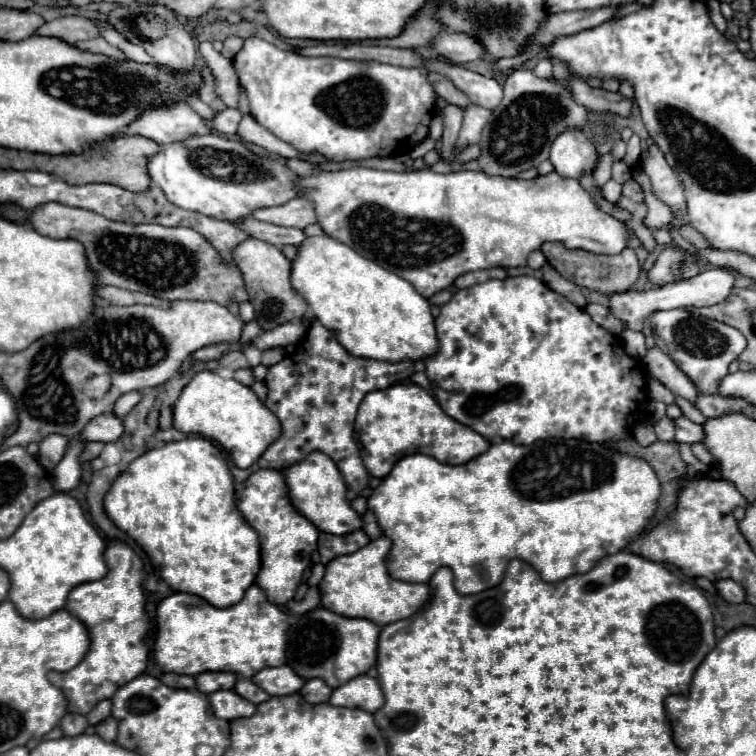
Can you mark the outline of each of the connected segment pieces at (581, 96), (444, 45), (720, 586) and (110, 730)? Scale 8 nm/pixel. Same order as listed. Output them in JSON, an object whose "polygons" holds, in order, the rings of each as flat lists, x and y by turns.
{"polygons":[[[565,80,565,84,571,88,571,92,575,92,575,100,579,100,579,104,587,106,589,110,615,112,619,116,631,116,633,100,621,96,619,92,591,88,583,80]],[[441,32,435,42,433,42,433,50,435,54,439,54,441,58,453,62,453,64,465,64,465,62,473,62,473,60,479,60,485,56,485,46,465,34,465,32]],[[721,580,715,582,719,596,731,604,743,604,745,602,745,590,741,584,737,584,735,580]],[[113,716,105,718,103,722,99,722,95,726,95,734,101,736,103,740,107,740,107,742,115,742,115,736,117,736,117,720]]]}

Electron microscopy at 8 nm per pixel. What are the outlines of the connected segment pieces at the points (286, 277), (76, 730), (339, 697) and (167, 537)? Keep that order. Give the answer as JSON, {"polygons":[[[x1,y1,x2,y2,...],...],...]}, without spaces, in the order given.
{"polygons":[[[249,238,233,250,233,260,245,276,249,302,255,306,255,320,263,330,277,328,291,320,301,320,305,316,307,302,291,286,291,260,287,260,279,248,257,238]],[[65,714,63,720,61,720,61,730,63,730,63,736,79,736,83,734,87,728,87,718,81,716,81,714]],[[361,674,347,684,339,686,331,694,331,704,345,708,361,708,365,712,375,712,383,706,383,692,375,678]],[[185,438,185,440,179,440,179,442,167,442,163,444,161,448,153,448,153,450,147,450,143,456,135,458,129,468,125,472,121,472,115,482,111,484,109,492,105,494,105,500,103,500,103,506,105,506,105,512,107,516,113,520,113,524,123,530,127,536,131,536,141,548,143,552,149,556,149,562,161,570,161,578,175,590,175,592,187,592,187,594,195,594,195,596,201,596,203,600,207,600,211,606,215,608,229,608,233,604,237,604,245,590,255,582,255,576,259,572,259,566,261,566,261,556,259,556,259,538,257,538,257,532,241,518,241,514,237,512,235,504,233,504,233,498,235,498,235,484,233,484,233,476,227,468,227,462,221,454,221,450,207,438]]]}

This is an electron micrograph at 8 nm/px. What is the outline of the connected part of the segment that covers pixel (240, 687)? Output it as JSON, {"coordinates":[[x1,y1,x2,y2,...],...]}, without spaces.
{"coordinates":[[237,680,235,688,233,688,239,696,243,696,245,700,253,702,253,704,261,704,261,702,267,702,271,696,267,692,263,692,259,686,255,686,251,680]]}

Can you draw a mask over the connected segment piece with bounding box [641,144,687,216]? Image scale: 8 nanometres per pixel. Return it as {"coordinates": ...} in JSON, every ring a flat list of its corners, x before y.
{"coordinates":[[651,144,649,154,643,154,641,168,649,174,651,184,653,184,653,194,661,198,665,204,673,208,677,216,685,216,685,196,683,196,683,186,675,174,675,170,667,164,663,152]]}

